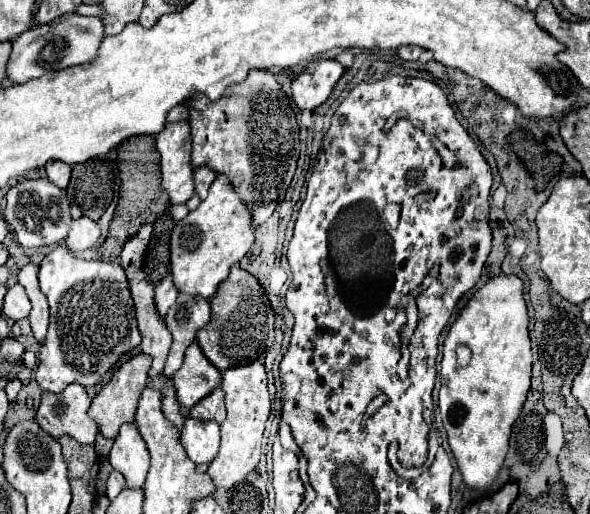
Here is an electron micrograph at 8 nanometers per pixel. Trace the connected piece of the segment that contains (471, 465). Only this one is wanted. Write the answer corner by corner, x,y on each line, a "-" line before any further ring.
506,274
490,278
480,290
476,290
476,294
458,314
456,322
452,324
444,340
442,362
440,362
442,386
438,398
442,424
448,434
448,444
456,458
464,484
480,494
486,494
492,488
494,480
498,478
498,472
504,466
504,458
510,446
508,442
512,426
518,420
522,406
526,402
526,394
530,390
532,348
528,336
528,312
522,294
524,294
524,284
520,278

